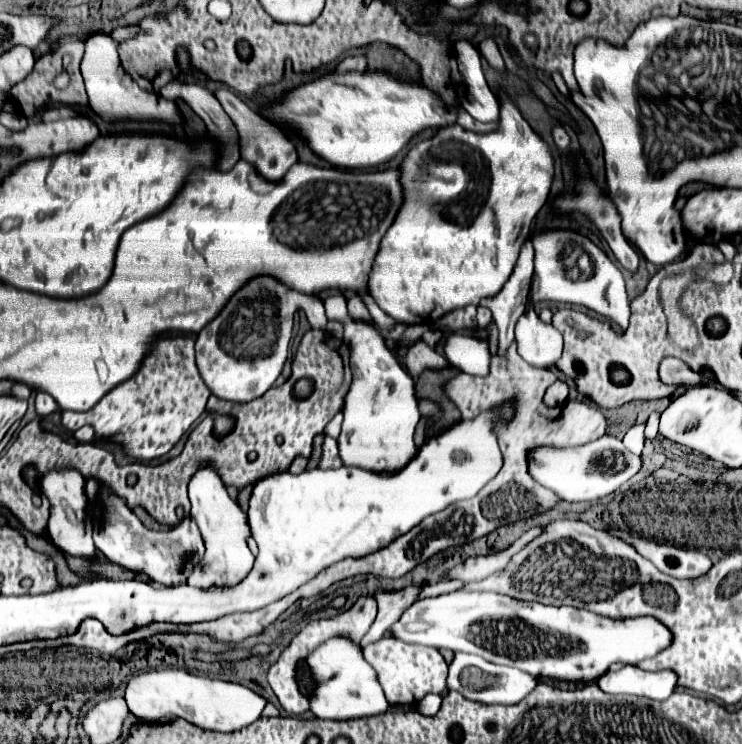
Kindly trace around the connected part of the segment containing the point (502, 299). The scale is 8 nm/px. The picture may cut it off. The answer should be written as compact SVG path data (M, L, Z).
M526 241L522 245L518 263L510 275L510 279L504 283L504 287L500 289L498 295L484 299L484 307L488 307L494 315L494 321L498 325L500 331L500 343L498 343L498 355L504 355L508 345L512 343L512 335L514 335L514 325L518 321L518 317L526 311L528 305L528 291L530 291L530 279L534 273L534 249L532 243Z

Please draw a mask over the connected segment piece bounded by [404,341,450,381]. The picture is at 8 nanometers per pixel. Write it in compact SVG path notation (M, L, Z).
M416 341L408 353L406 353L406 359L404 359L404 367L408 371L408 375L416 381L426 369L448 369L450 363L440 355L436 353L434 349L430 349L424 341Z

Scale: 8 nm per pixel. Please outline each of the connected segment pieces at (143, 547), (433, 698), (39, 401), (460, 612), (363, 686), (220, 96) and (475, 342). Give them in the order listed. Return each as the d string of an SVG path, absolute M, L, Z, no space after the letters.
M110 487L100 491L102 499L102 517L94 525L94 543L96 549L104 553L104 557L112 563L118 563L130 571L146 573L154 583L160 585L172 585L176 581L182 581L192 573L186 569L186 561L196 557L196 563L204 555L204 541L200 535L198 525L192 519L184 519L178 527L170 531L150 531L146 529L140 519L132 513L132 509L126 505L122 497L110 491Z
M426 695L422 701L416 703L416 711L418 713L424 713L426 717L434 717L440 709L440 703L442 703L442 697L440 695Z
M38 391L36 393L36 411L41 418L59 411L59 407L54 399L47 393Z
M454 591L432 599L420 599L412 603L402 619L392 627L396 639L406 643L428 645L436 649L450 649L462 653L474 653L490 663L500 663L508 667L522 669L532 677L568 681L568 683L592 683L598 681L612 663L630 663L636 665L642 659L654 657L672 642L672 633L654 617L636 617L636 619L608 619L586 609L576 607L550 607L542 603L530 603L512 599L488 591Z
M334 637L332 641L320 645L320 649L316 649L308 657L308 665L316 679L316 689L310 695L310 711L316 717L346 721L346 719L372 717L388 711L390 705L386 703L384 693L380 691L374 669L364 661L360 645L344 637Z
M218 89L216 91L216 99L220 101L220 105L224 107L224 111L232 117L234 125L238 127L240 133L240 151L242 151L242 159L250 161L256 171L266 177L268 181L282 181L284 175L288 173L288 169L298 161L296 155L296 147L290 143L290 139L282 133L280 127L276 127L274 123L270 123L268 119L264 119L262 115L254 113L244 101L240 101L232 91L228 89Z
M444 331L446 343L444 353L452 367L470 375L486 375L490 363L490 351L486 339L476 339L472 335L462 335L454 331Z

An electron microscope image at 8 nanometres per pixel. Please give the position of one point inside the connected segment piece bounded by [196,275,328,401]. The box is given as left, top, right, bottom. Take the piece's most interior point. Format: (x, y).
(240, 354)

